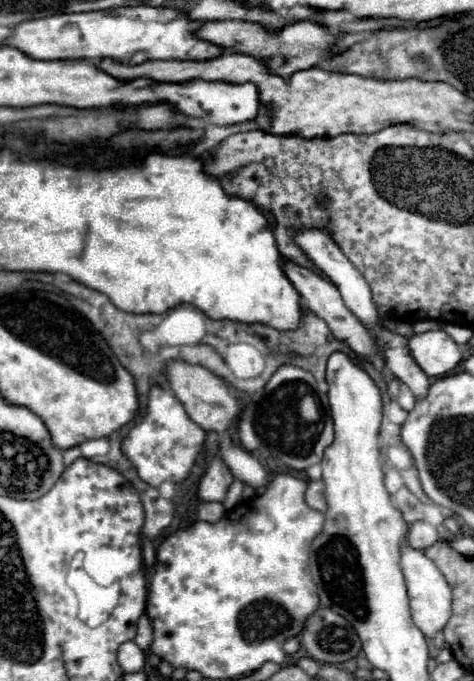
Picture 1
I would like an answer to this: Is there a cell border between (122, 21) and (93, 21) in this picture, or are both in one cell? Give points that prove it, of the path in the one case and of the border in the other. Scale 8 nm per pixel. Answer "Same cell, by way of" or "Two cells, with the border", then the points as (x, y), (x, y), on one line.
Same cell, by way of (109, 30)

